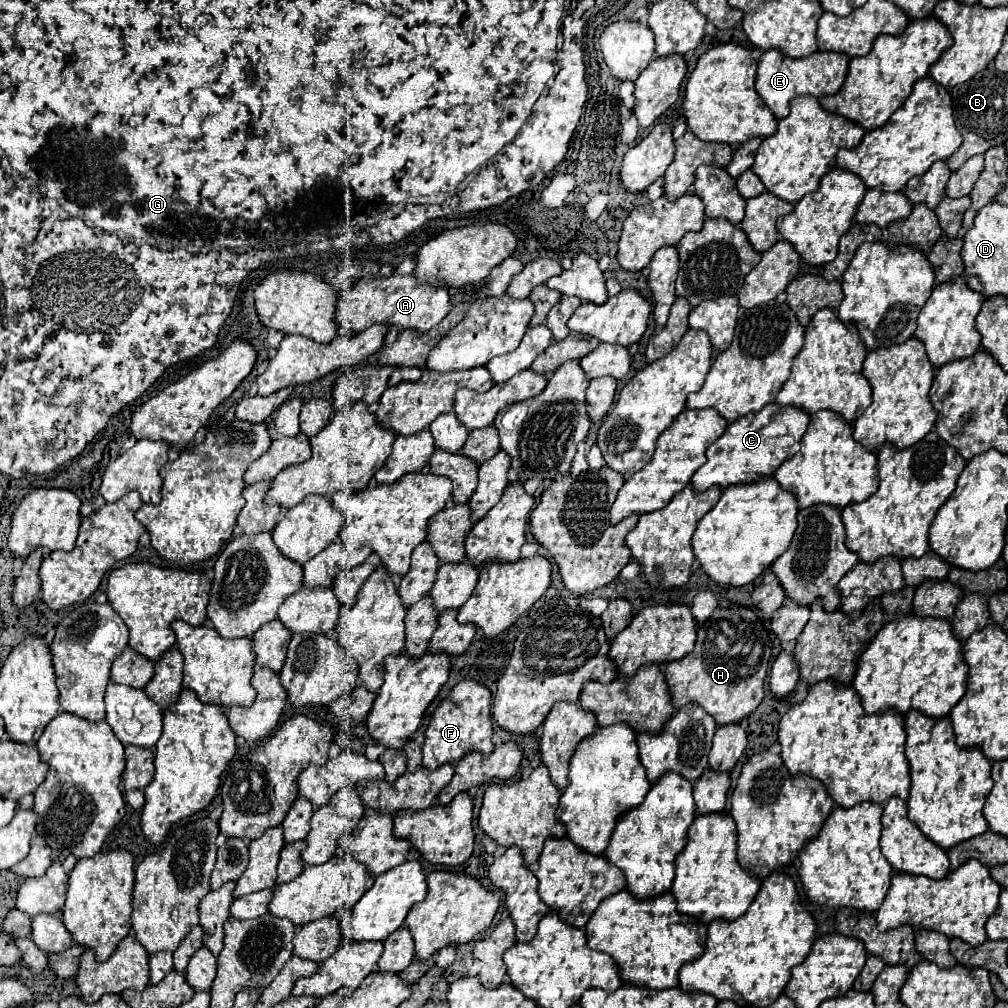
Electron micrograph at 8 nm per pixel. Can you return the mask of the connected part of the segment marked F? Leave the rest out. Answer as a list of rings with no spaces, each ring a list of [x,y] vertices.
[[[461,680],[455,684],[445,700],[439,702],[425,730],[423,766],[435,770],[443,762],[457,762],[465,752],[479,750],[493,752],[493,716],[491,716],[491,690],[475,680]]]

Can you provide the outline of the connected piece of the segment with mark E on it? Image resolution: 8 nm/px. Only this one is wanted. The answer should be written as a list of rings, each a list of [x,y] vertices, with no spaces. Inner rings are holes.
[[[773,48],[763,52],[759,60],[755,88],[763,98],[763,102],[767,104],[767,108],[773,112],[773,116],[781,120],[789,114],[789,102],[797,96],[821,98],[825,94],[835,94],[847,76],[847,64],[849,56],[845,56],[843,52],[813,52],[807,58],[791,58],[785,56],[781,50]]]

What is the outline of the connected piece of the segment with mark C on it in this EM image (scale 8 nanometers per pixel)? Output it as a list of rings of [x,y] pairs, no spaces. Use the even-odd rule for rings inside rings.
[[[775,402],[737,418],[727,426],[723,436],[707,448],[707,462],[693,474],[691,480],[695,490],[753,482],[761,474],[771,476],[781,466],[781,462],[799,448],[801,438],[809,426],[809,418],[811,416],[805,416],[801,408],[781,408]]]

